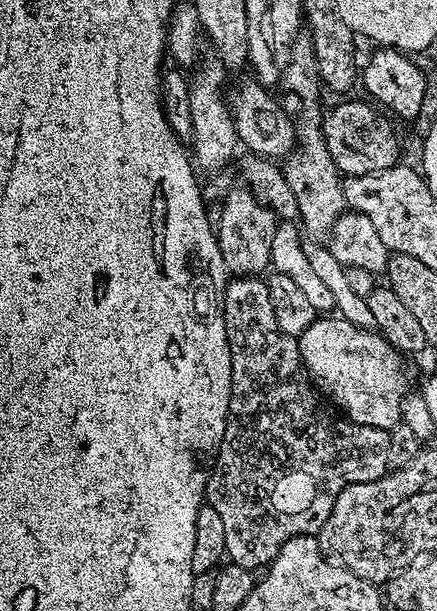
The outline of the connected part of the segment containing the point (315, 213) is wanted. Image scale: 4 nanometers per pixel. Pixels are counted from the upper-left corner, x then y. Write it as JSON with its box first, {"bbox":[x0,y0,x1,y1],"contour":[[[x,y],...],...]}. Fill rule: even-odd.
{"bbox":[281,33,347,240],"contour":[[[300,33],[291,43],[291,55],[288,56],[287,66],[283,69],[281,86],[284,86],[297,101],[303,102],[295,127],[297,147],[293,156],[284,161],[281,169],[297,200],[298,219],[304,233],[312,239],[321,240],[330,233],[337,216],[344,213],[347,205],[342,175],[333,164],[333,158],[329,156],[329,150],[325,148],[323,139],[321,110],[318,110],[321,83],[315,63],[315,50],[311,46],[310,33]]]}

